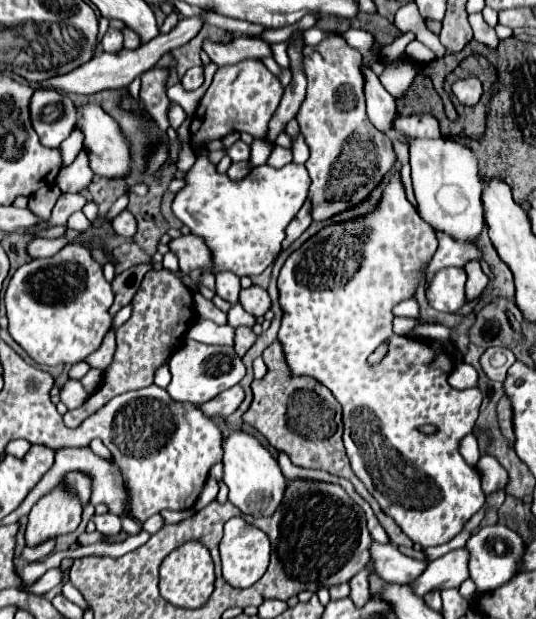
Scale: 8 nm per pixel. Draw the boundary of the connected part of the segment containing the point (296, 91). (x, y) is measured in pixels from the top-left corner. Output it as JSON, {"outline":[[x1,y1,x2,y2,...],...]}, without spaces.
{"outline":[[295,33,291,39,289,39,293,45,289,47,289,55,291,55,291,71,293,71,293,83,285,89,285,95,273,115,273,119,269,121,269,131,265,135,265,139,275,145,275,139,279,137,279,133,285,129,285,125,297,115,299,111,299,105,301,101,305,99,305,87,307,87,307,81,305,81,305,75,303,75,303,69,301,69,301,49,303,49,303,43,301,43,301,33]]}

